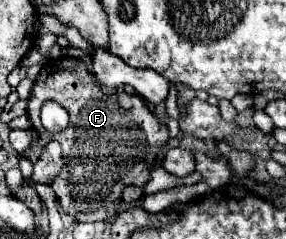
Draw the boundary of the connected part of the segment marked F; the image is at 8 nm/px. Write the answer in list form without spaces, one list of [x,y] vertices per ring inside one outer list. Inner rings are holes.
[[[52,59],[42,67],[40,77],[34,83],[32,95],[28,99],[28,117],[32,121],[34,131],[38,133],[40,145],[46,145],[48,141],[58,141],[62,145],[62,157],[66,161],[66,165],[62,167],[62,171],[58,173],[58,177],[54,177],[52,181],[52,189],[56,193],[56,199],[60,203],[60,207],[64,209],[66,215],[72,215],[76,221],[108,221],[112,219],[122,203],[122,189],[126,185],[140,185],[144,187],[150,179],[150,169],[156,163],[156,157],[160,153],[162,147],[166,147],[168,143],[168,127],[164,123],[160,123],[148,109],[148,105],[136,97],[136,95],[128,95],[128,93],[114,93],[114,95],[104,95],[100,91],[100,87],[94,83],[92,75],[88,73],[86,65],[78,59]],[[46,101],[56,101],[60,103],[68,115],[70,115],[70,125],[62,131],[62,133],[48,133],[42,123],[40,123],[40,109]]]

